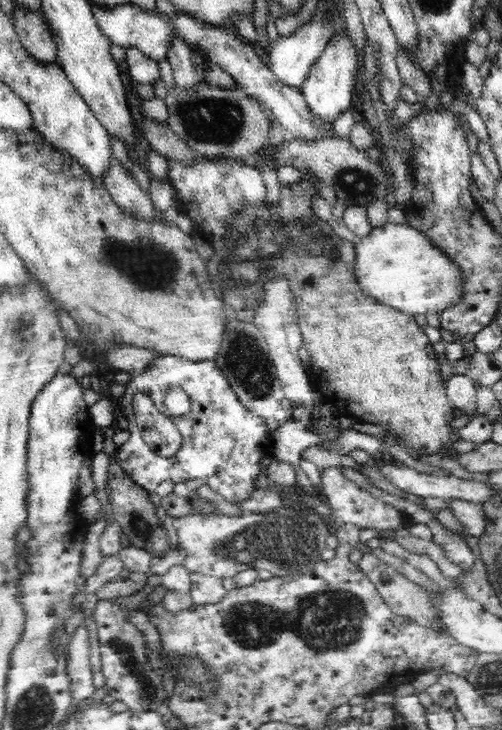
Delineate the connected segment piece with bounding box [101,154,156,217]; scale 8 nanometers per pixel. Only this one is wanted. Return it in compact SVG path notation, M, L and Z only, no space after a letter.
M113 154L106 168L106 174L101 179L121 209L132 211L142 217L151 217L156 212L149 195L129 170L122 168L121 162L118 162Z

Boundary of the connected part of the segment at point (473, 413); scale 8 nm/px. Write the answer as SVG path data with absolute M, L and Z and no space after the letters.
M456 374L445 382L447 397L459 416L468 416L470 421L480 416L476 401L477 384L466 375Z

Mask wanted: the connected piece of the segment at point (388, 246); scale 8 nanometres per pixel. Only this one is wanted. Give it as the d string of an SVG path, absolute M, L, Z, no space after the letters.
M388 223L373 228L354 245L356 283L376 304L406 315L426 315L458 302L462 294L459 268L416 228Z

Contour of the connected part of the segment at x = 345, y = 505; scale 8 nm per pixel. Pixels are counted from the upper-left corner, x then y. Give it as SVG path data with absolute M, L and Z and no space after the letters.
M325 468L320 470L320 474L323 488L320 492L325 494L325 499L329 501L330 510L333 512L332 521L330 521L332 530L343 524L356 525L360 530L376 528L376 530L383 530L383 532L407 526L408 519L400 510L389 504L384 504L371 492L360 488L353 480L346 478L340 468Z

